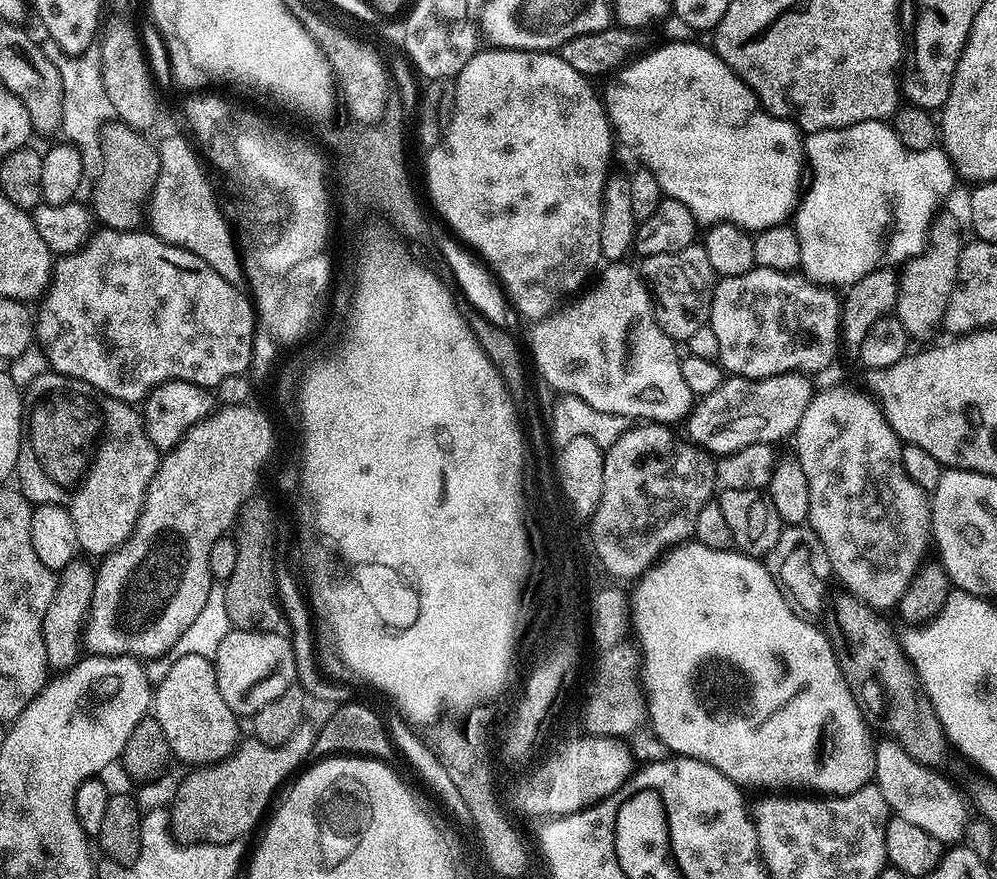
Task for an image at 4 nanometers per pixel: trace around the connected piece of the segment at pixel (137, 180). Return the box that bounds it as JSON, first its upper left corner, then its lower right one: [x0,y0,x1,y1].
[91,125,159,232]

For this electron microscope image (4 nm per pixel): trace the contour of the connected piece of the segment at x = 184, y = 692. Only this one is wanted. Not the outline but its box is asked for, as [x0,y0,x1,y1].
[154,654,238,766]

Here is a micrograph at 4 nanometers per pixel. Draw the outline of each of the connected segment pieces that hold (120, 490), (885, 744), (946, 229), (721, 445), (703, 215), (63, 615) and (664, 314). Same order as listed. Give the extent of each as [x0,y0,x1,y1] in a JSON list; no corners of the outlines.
[[14,370,162,557],[875,739,970,846],[894,211,961,341],[687,372,814,457],[602,42,806,230],[42,558,96,670],[638,242,718,341]]

